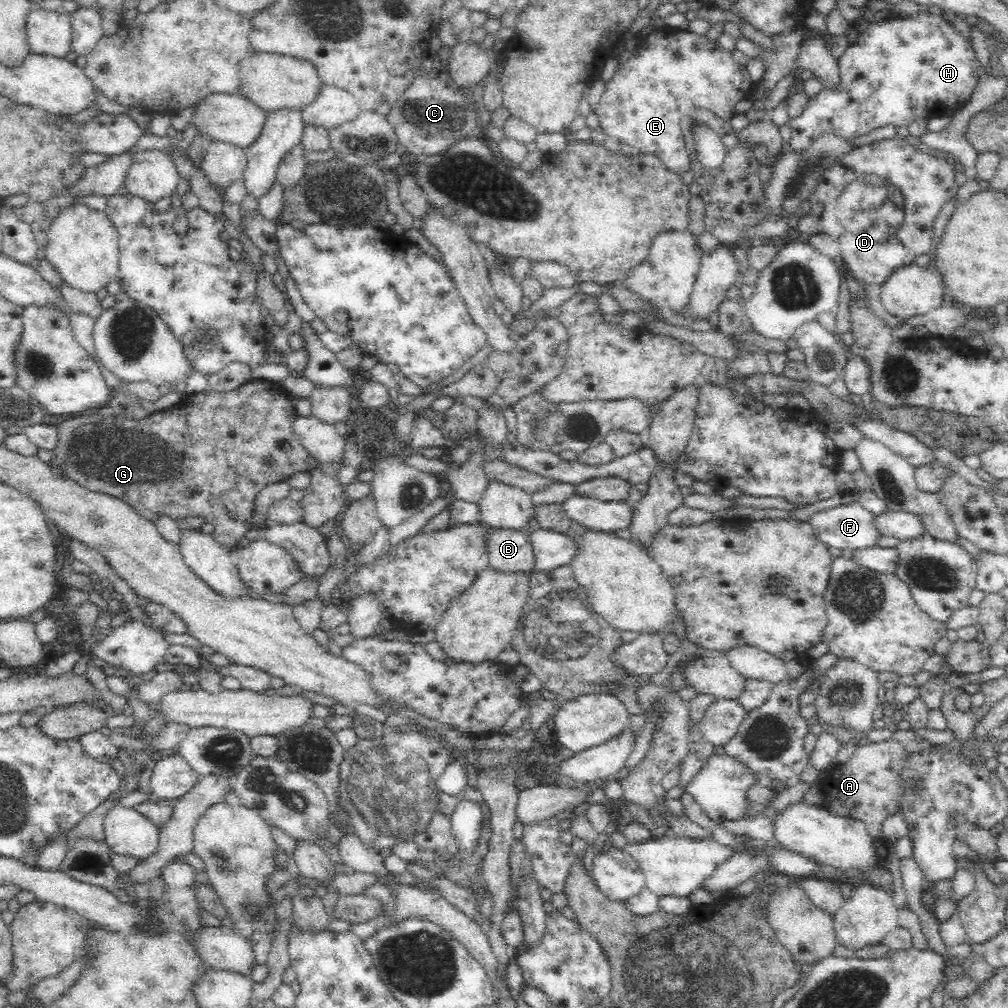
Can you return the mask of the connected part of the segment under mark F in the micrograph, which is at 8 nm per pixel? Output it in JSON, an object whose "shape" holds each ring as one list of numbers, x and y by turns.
{"shape":[[858,502,839,505,825,510,818,510,808,521,817,539,828,547,836,547,847,553,854,550,874,548,880,544,882,533,877,524,877,515,864,508]]}

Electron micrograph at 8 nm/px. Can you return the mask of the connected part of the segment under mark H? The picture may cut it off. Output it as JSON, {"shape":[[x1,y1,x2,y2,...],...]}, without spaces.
{"shape":[[926,13,914,18,885,19,870,23,859,34,837,59,842,73,842,88,837,91,822,89,816,96,809,98,799,116,787,120,788,128,792,130,790,145,795,149,805,149,822,131,855,138,888,124,908,126,922,118,942,116,946,111,962,106,972,94,983,70,971,41,964,38,942,15]]}

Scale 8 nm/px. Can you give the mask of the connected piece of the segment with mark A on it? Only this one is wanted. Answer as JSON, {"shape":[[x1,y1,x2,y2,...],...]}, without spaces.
{"shape":[[896,740,859,746,848,762,834,766,821,778,819,788,824,795,822,806,832,814,861,820,867,826,875,849,878,846,891,848,892,841,882,833,882,824,889,816,900,811,902,798,907,792,902,772,907,770,908,764,909,755]]}

